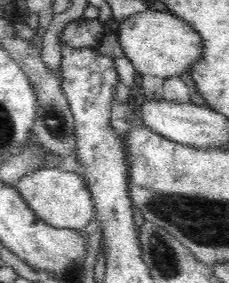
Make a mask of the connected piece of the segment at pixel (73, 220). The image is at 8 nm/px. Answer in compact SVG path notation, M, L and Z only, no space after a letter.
M42 167L19 179L16 188L32 211L36 212L36 216L52 224L52 227L78 230L84 229L90 221L95 220L96 208L92 202L92 194L86 186L86 180L78 174L78 171Z

